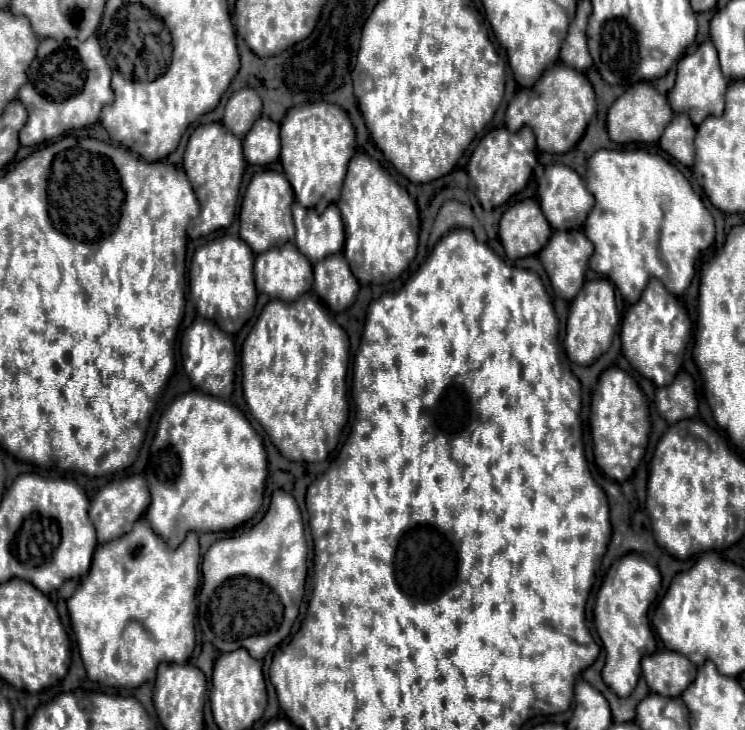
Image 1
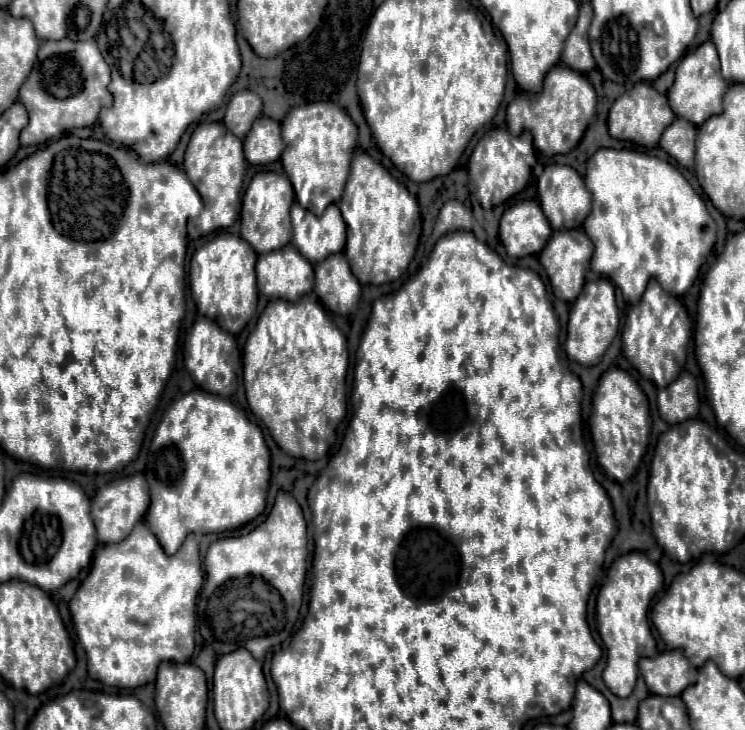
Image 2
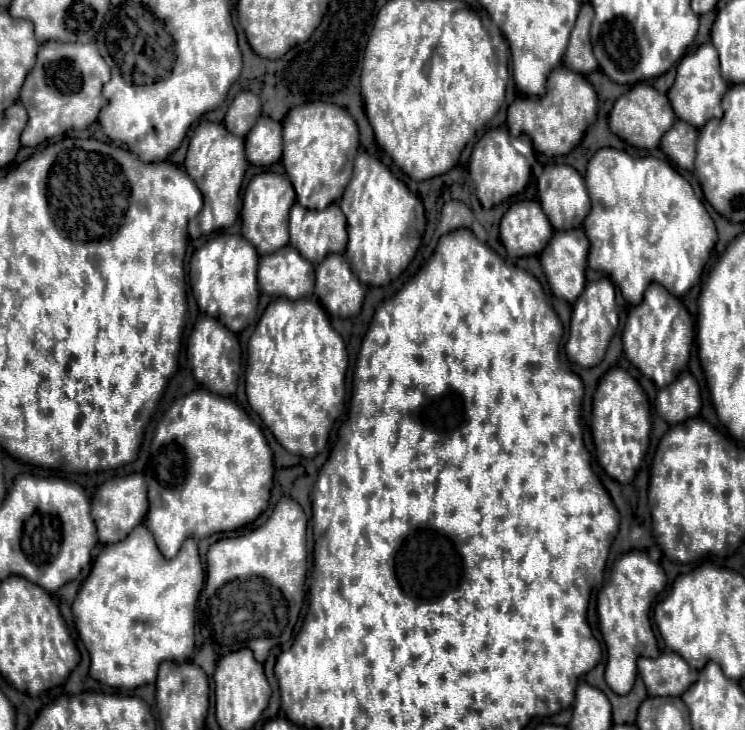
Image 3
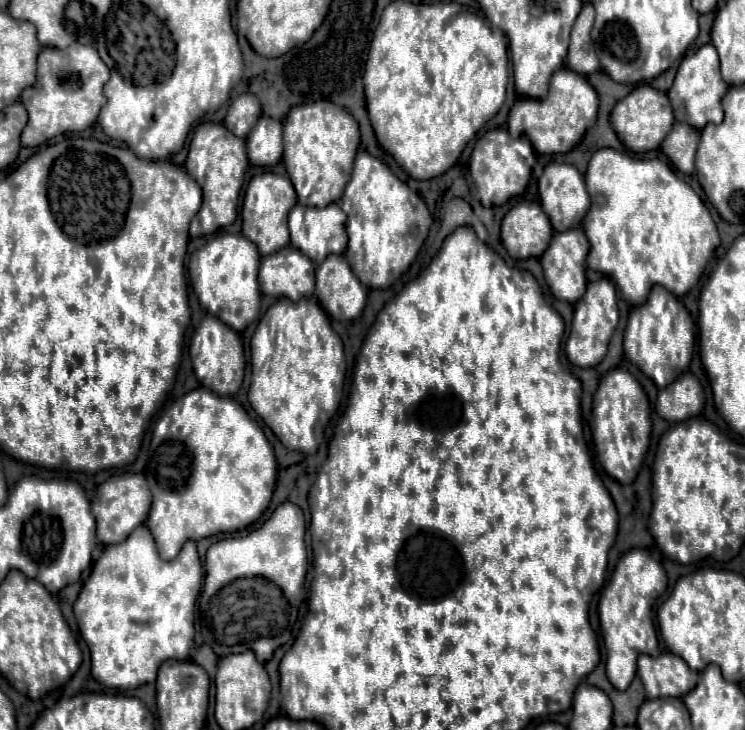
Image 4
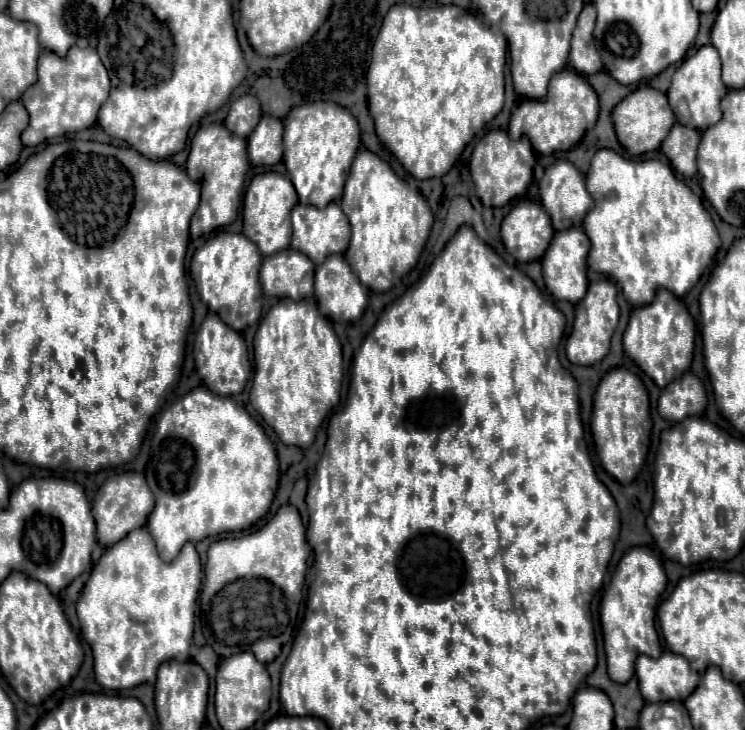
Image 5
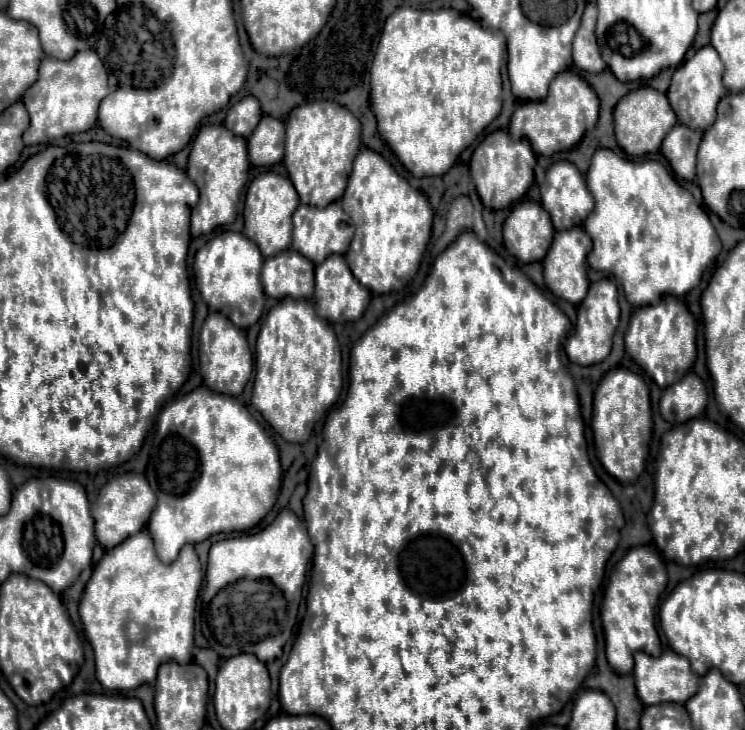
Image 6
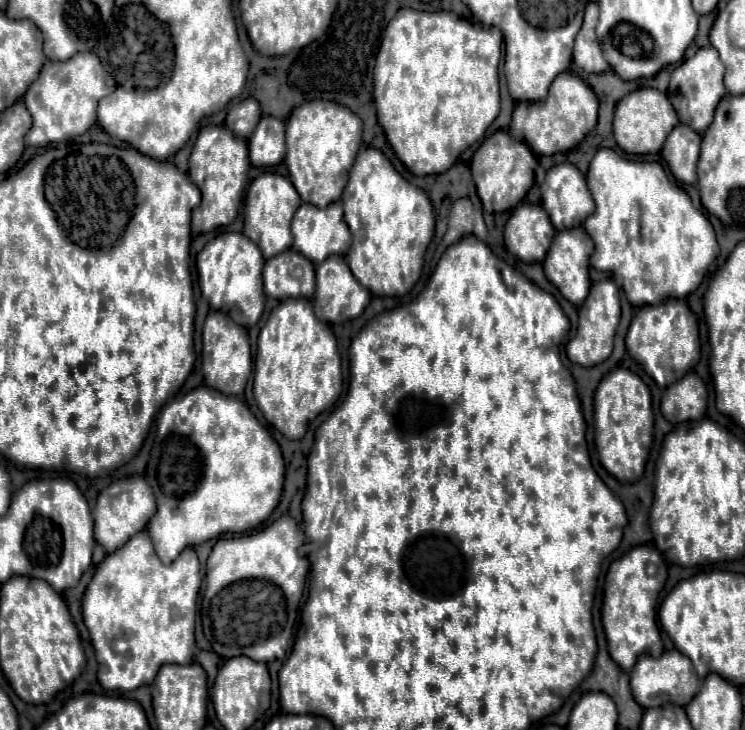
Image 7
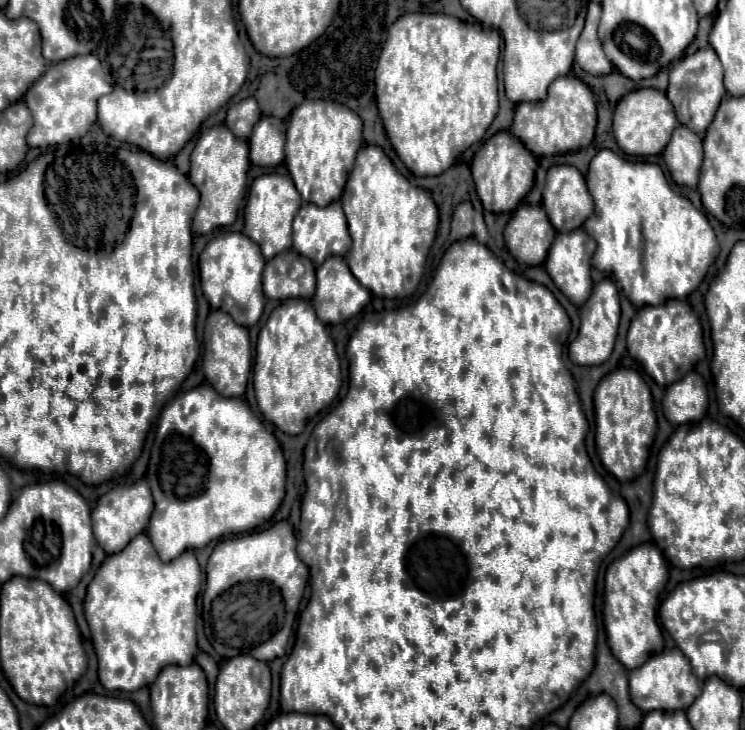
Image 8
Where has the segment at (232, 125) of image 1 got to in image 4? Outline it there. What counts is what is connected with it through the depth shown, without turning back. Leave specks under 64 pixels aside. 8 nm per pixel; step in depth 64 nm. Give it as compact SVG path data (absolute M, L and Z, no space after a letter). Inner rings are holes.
M240 94L240 96L230 104L228 114L226 114L226 118L224 118L224 126L226 126L232 134L244 138L244 136L252 130L252 126L254 126L256 120L260 118L260 114L262 114L262 110L260 110L260 100L258 100L258 96L254 96L254 94Z

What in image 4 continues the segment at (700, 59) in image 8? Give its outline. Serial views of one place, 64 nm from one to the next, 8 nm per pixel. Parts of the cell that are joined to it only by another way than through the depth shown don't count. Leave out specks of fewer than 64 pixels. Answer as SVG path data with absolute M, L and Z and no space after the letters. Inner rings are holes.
M706 44L680 62L674 84L668 90L668 98L670 98L670 104L674 108L674 116L678 122L686 122L686 124L702 130L708 122L720 124L720 120L722 120L720 100L726 94L726 90L728 90L728 84L724 84L724 80L720 76L717 50L712 48L712 44Z

